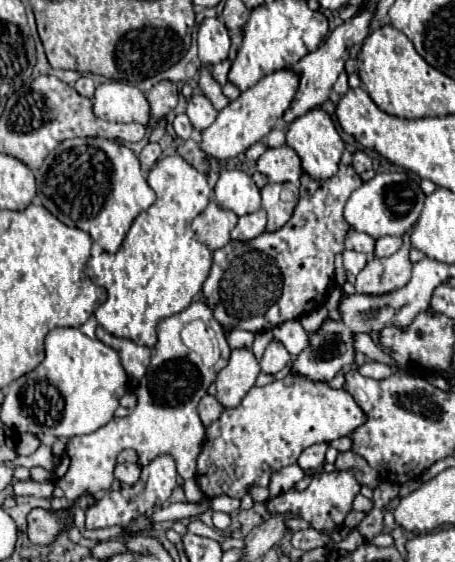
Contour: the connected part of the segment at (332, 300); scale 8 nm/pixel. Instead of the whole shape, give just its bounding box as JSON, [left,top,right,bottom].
[325,284,341,320]

